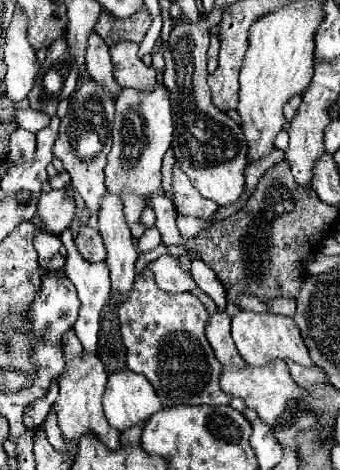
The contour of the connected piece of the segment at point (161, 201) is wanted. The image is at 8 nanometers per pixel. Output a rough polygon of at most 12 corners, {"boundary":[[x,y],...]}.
{"boundary":[[155,196],[151,208],[163,244],[183,244],[177,212],[167,196]]}

